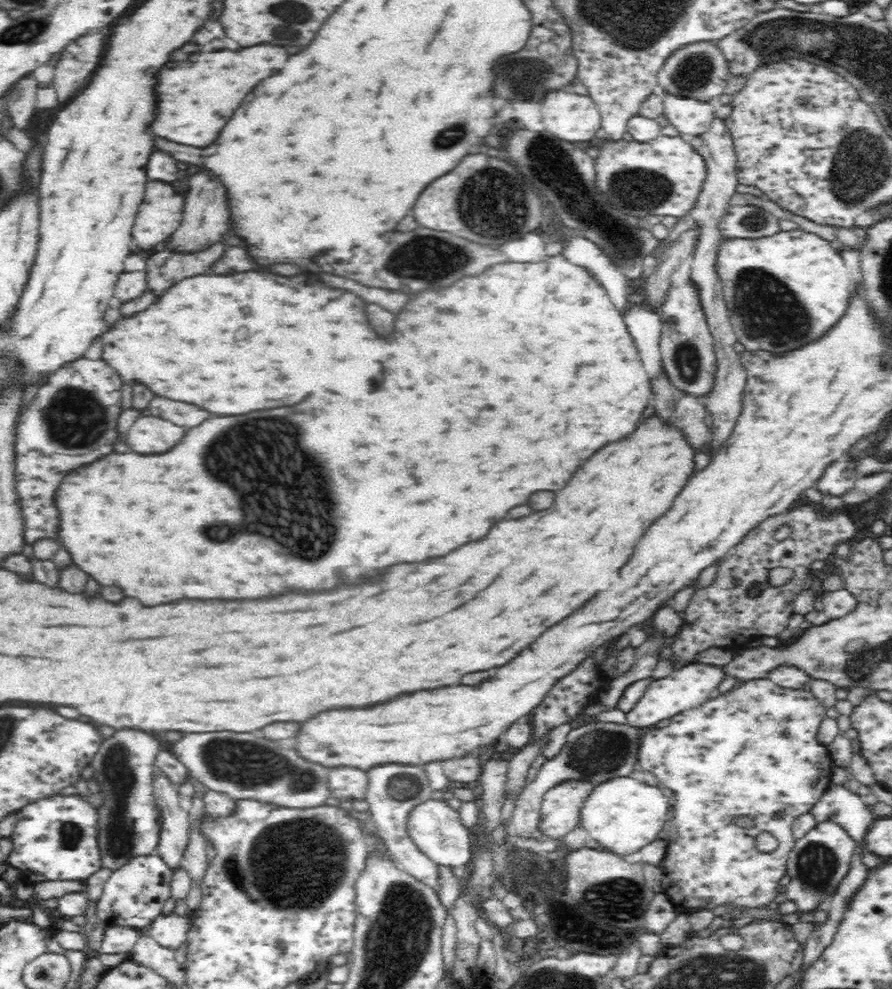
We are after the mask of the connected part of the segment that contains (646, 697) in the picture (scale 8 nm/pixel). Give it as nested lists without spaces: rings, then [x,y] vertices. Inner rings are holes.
[[[690,664],[680,667],[670,673],[669,676],[652,681],[645,690],[643,696],[638,700],[635,706],[626,713],[627,724],[643,731],[654,728],[655,724],[671,719],[673,716],[704,704],[713,697],[712,692],[720,686],[720,682],[726,678],[726,671],[720,666],[714,664]]]

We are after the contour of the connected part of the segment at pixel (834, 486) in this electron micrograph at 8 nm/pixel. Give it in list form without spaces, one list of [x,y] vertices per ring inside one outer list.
[[[841,459],[828,466],[816,487],[820,489],[822,495],[841,497],[856,484],[860,477],[855,464]]]

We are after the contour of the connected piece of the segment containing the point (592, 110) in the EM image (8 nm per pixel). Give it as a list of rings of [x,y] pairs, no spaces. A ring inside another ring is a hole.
[[[569,90],[547,92],[542,100],[544,128],[560,140],[584,142],[592,146],[596,132],[602,127],[602,117],[597,105],[588,95]]]

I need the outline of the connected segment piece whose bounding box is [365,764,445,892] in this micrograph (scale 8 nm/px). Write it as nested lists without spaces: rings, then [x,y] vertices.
[[[388,764],[372,768],[367,773],[369,784],[367,788],[366,801],[369,804],[367,818],[378,830],[378,834],[386,841],[386,847],[396,857],[396,867],[404,870],[409,875],[417,878],[420,882],[432,887],[436,892],[445,890],[437,879],[438,865],[432,862],[410,838],[408,834],[408,816],[414,808],[432,799],[432,789],[424,767],[399,766],[399,764]]]

